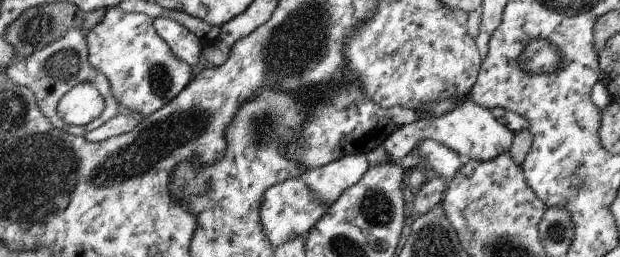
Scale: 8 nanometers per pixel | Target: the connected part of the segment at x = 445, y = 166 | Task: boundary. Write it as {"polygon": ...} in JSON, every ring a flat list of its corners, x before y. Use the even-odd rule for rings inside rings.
{"polygon":[[423,140,417,148,421,156,447,183,456,179,457,174,465,164,465,160,459,153,446,148,435,140]]}

